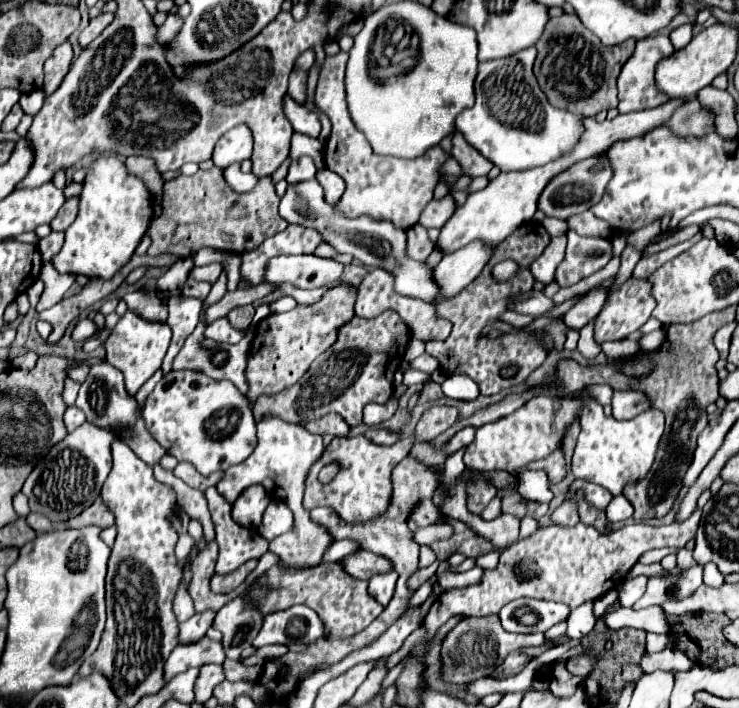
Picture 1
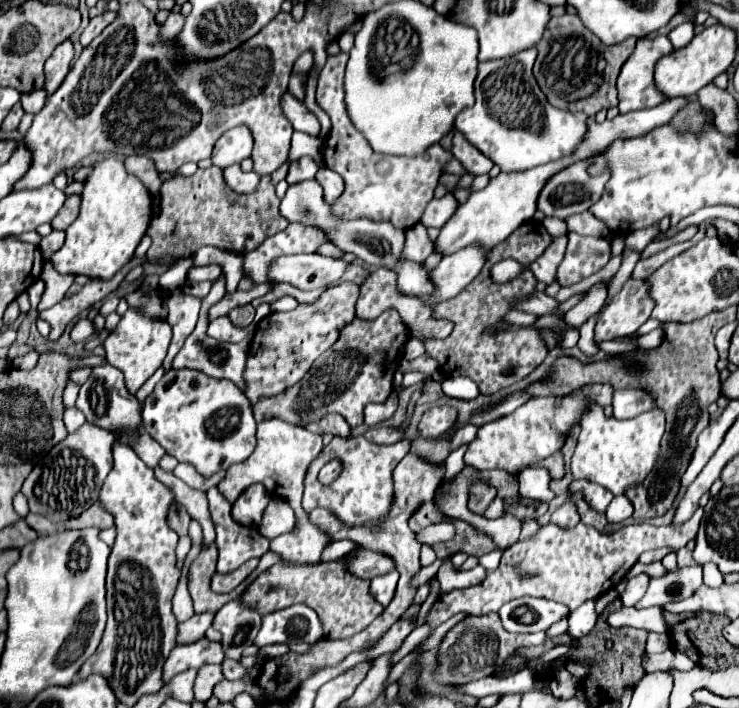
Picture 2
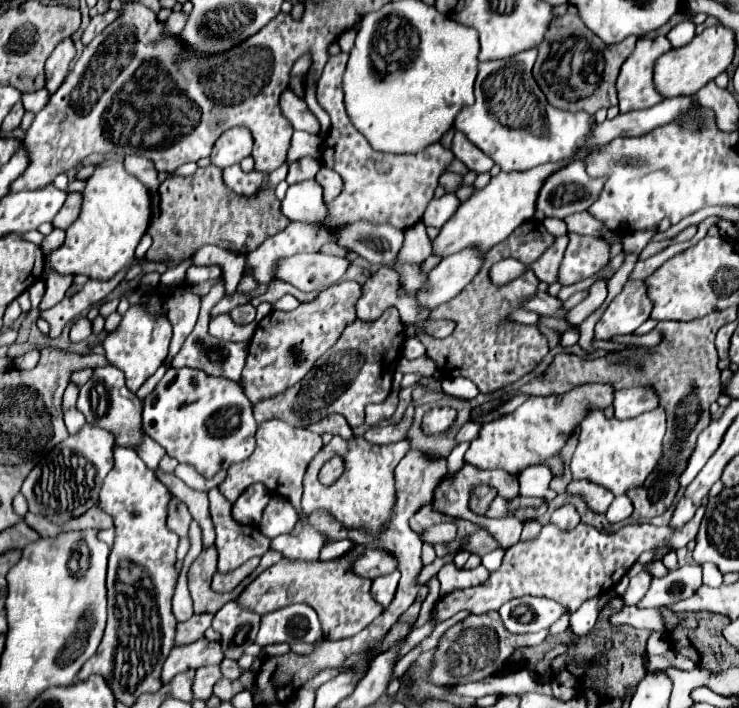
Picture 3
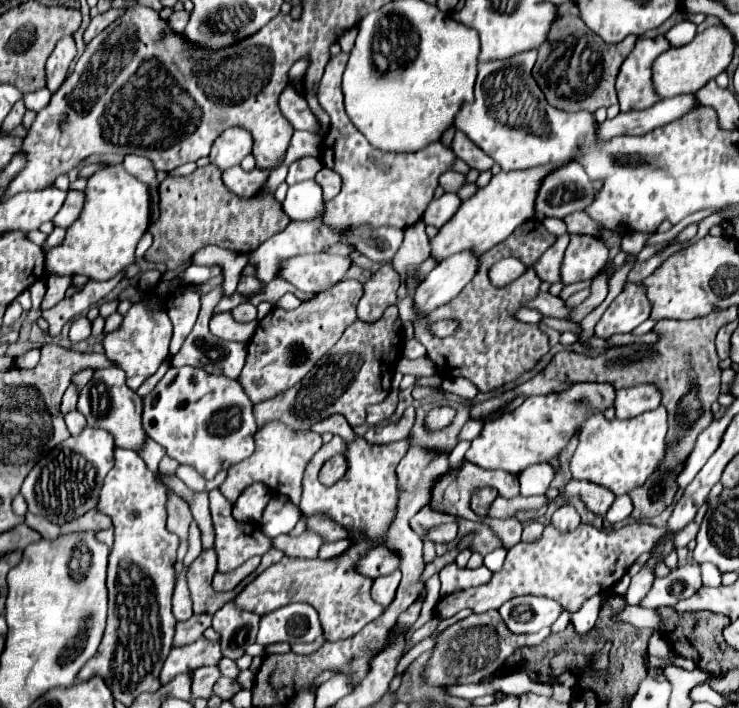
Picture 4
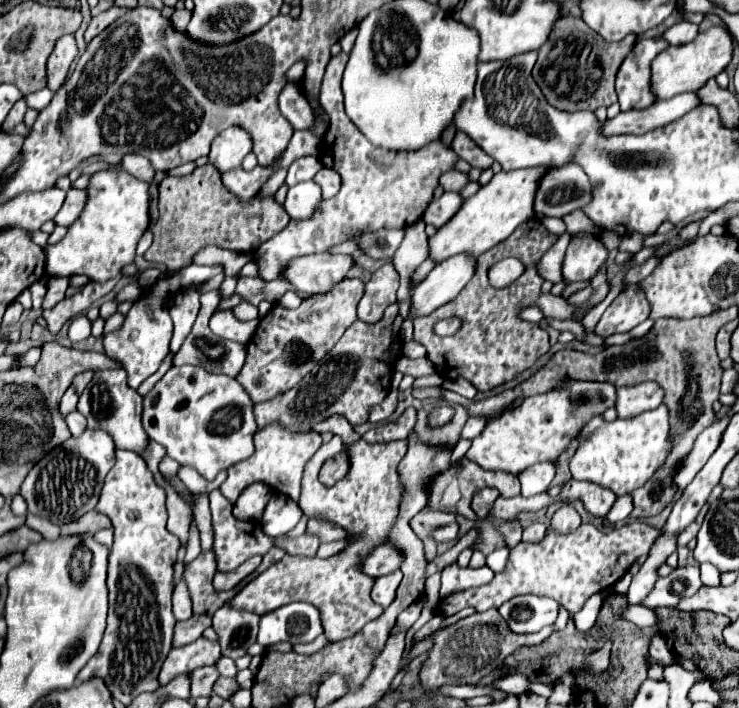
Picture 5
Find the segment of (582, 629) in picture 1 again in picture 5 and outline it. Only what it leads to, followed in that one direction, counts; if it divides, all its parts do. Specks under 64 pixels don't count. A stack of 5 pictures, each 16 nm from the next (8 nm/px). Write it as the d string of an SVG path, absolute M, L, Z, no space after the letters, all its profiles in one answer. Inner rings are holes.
M601 592L594 594L578 613L571 616L579 632L586 632L595 624L603 599Z

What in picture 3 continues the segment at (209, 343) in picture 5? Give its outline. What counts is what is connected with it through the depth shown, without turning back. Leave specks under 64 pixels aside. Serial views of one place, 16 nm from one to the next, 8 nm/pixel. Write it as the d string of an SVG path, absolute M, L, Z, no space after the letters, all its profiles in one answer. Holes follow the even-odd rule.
M220 280L218 284L212 286L212 290L202 298L202 310L200 310L200 318L196 322L196 328L192 330L192 334L186 338L182 350L176 354L176 358L172 360L174 368L198 368L204 370L208 376L222 376L222 378L230 378L236 384L242 386L242 368L246 364L246 344L234 344L234 342L222 342L216 338L208 336L208 312L212 308L212 304L216 304L220 298L224 296L224 280Z

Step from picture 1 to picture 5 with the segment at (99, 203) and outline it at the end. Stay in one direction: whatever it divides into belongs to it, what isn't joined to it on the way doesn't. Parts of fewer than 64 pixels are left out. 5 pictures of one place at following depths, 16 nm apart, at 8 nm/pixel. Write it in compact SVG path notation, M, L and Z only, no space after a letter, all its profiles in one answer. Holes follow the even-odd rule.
M116 166L96 172L86 192L86 204L78 220L68 228L62 242L46 250L46 272L54 276L84 274L90 280L106 282L134 262L136 244L150 224L148 184L130 176L122 166Z

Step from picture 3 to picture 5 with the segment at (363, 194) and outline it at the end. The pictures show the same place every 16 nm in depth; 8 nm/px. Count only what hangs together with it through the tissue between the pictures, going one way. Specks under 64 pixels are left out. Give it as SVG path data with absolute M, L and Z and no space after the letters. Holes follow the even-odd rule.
M340 52L332 56L326 74L322 78L318 102L330 116L330 128L322 136L320 162L342 176L342 188L332 200L324 200L320 212L312 220L290 220L290 224L266 240L258 250L250 254L250 260L258 266L258 278L264 282L280 278L280 264L304 254L326 252L330 246L344 242L352 232L360 228L408 228L418 222L424 208L430 204L438 178L452 170L458 156L446 148L440 140L424 146L420 152L384 152L382 148L372 148L368 138L354 128L352 120L344 112L342 100L342 72L346 68L348 54Z

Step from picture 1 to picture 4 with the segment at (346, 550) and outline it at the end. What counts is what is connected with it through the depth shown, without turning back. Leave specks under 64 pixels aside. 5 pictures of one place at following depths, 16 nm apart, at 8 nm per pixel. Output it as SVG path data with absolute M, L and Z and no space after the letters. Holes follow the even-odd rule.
M340 540L340 542L328 542L320 548L320 558L328 560L332 556L340 556L340 552L346 552L350 548L350 540Z

